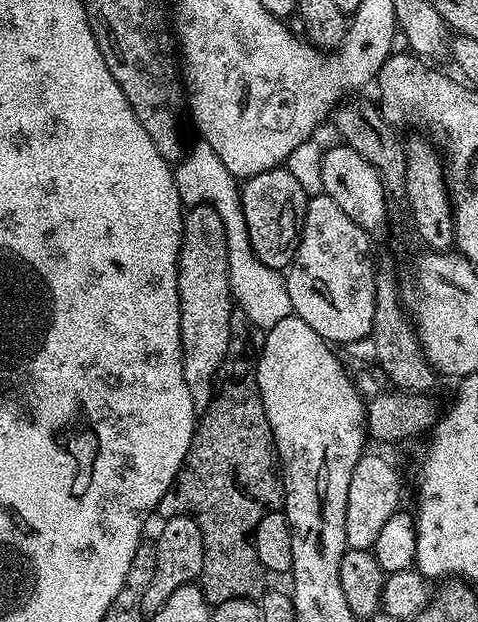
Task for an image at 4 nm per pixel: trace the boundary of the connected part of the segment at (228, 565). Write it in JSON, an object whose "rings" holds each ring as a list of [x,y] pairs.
{"rings":[[[217,403],[217,407],[209,407],[213,410],[213,415],[209,415],[209,419],[199,419],[199,422],[193,433],[193,440],[189,446],[187,457],[183,461],[183,465],[179,469],[179,473],[175,477],[175,481],[167,489],[167,493],[159,501],[156,514],[162,520],[170,519],[176,515],[190,515],[201,530],[203,537],[203,569],[201,570],[201,578],[199,586],[206,597],[206,601],[210,605],[216,605],[223,601],[231,601],[232,599],[252,599],[254,601],[260,600],[261,596],[267,590],[265,578],[267,572],[265,566],[259,561],[259,557],[253,548],[253,531],[259,525],[259,521],[264,517],[268,511],[276,511],[283,503],[283,480],[279,474],[279,463],[275,458],[275,448],[273,445],[273,434],[269,428],[267,419],[261,419],[261,415],[265,410],[261,403]]]}

